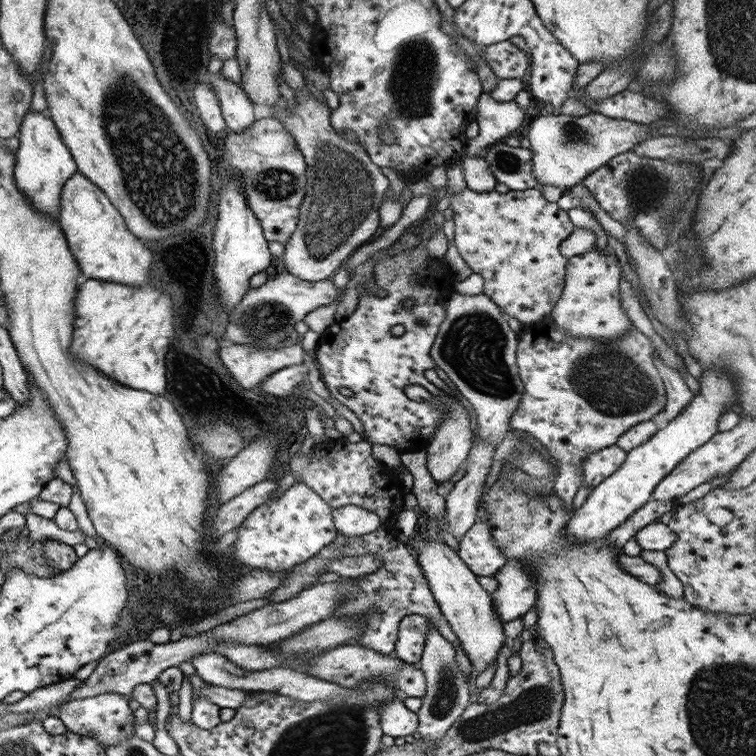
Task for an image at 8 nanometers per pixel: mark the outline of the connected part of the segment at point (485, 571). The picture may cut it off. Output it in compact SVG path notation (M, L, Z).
M477 520L459 541L457 556L477 578L493 576L507 562L494 546L490 530L484 521Z

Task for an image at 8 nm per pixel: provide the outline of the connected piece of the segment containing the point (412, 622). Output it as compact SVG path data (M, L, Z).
M418 614L404 616L398 624L393 654L405 663L417 663L427 636L427 618Z

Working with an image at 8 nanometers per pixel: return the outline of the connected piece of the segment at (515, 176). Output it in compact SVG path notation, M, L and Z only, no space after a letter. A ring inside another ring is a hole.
M502 141L487 146L481 156L496 182L505 184L508 189L525 190L539 187L531 171L529 149L511 147Z

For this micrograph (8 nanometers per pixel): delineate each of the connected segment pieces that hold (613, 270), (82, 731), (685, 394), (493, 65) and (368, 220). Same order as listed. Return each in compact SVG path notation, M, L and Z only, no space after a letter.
M591 248L589 252L567 257L565 284L549 314L555 330L573 338L597 341L619 340L627 334L632 323L620 307L619 275L620 267L613 251L599 252L597 248Z
M103 693L81 700L71 700L62 704L54 714L66 726L67 731L79 735L89 736L95 739L100 745L115 745L132 734L131 721L133 711L128 706L125 695L117 693Z
M651 342L651 347L653 348L653 366L657 368L663 388L665 388L666 404L662 410L665 413L665 418L669 421L689 404L693 395L679 373L665 365L665 361L657 354L657 347L653 345L653 342Z
M509 41L484 46L483 60L496 78L523 78L530 68L530 58Z
M310 87L307 91L293 89L293 105L287 111L287 102L279 97L270 106L272 116L281 122L281 126L291 134L305 162L305 191L301 204L297 225L289 239L283 243L283 264L288 273L304 280L323 280L343 266L345 260L361 245L371 241L378 232L378 206L385 200L387 178L381 173L378 165L373 164L364 148L355 143L347 143L331 128L330 108Z

